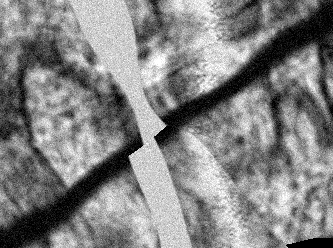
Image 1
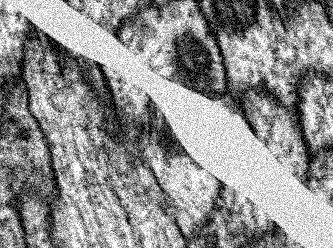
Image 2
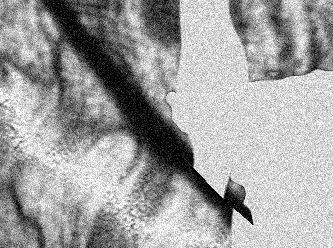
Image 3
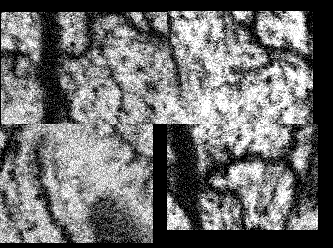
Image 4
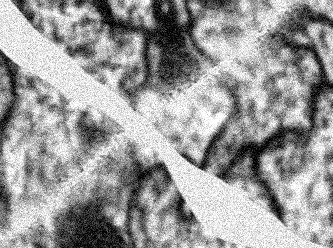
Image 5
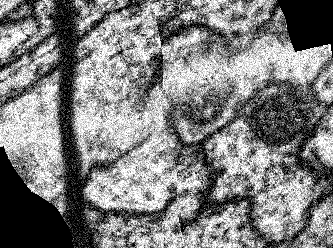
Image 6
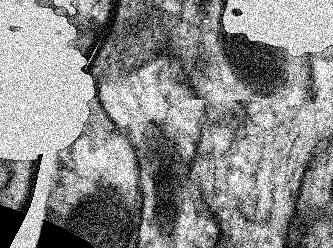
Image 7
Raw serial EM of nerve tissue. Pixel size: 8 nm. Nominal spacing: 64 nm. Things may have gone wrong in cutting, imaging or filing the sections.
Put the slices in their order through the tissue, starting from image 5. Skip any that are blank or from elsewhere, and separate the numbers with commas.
5, 4, 7, 3, 1, 6, 2

